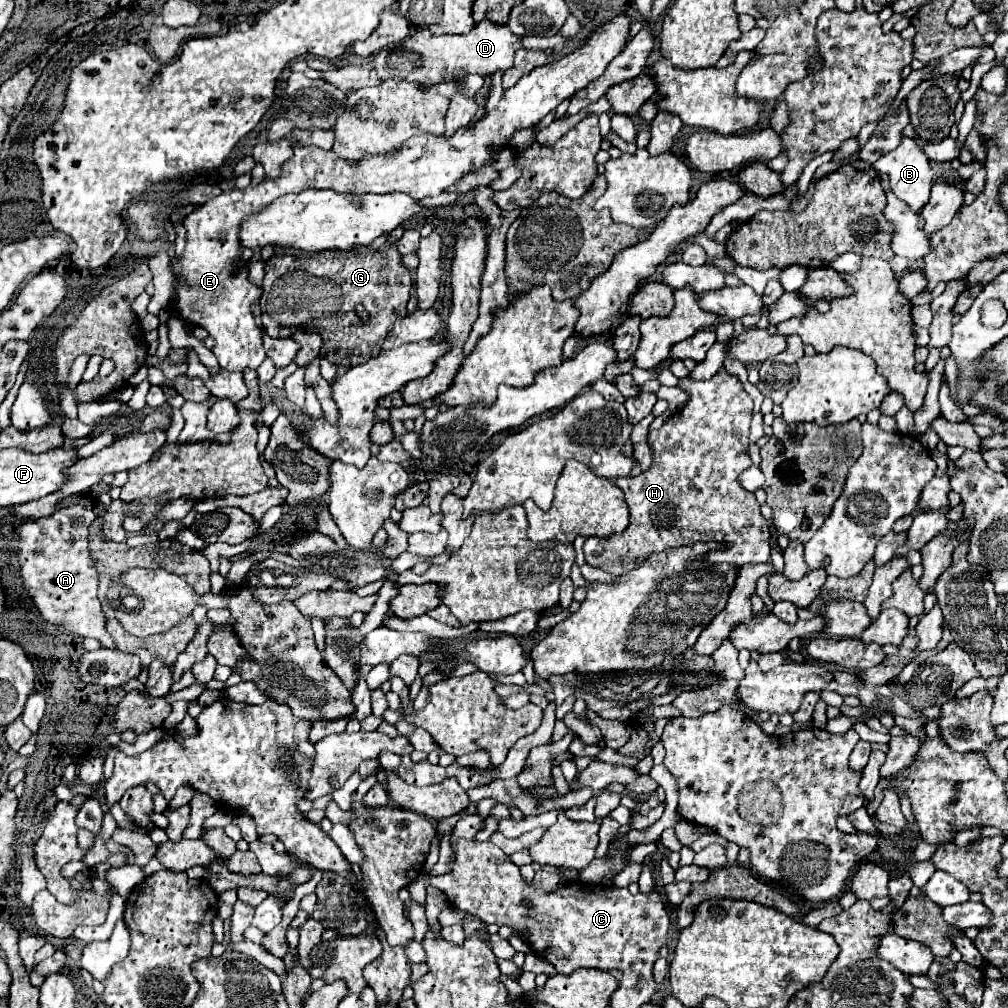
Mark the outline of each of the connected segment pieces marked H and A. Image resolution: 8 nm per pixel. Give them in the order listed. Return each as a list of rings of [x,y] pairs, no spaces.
[[[721,368],[707,382],[683,378],[679,386],[689,392],[691,398],[675,414],[675,418],[669,418],[659,430],[649,430],[649,446],[653,452],[651,466],[639,476],[621,476],[613,480],[615,486],[623,490],[625,500],[629,502],[631,518],[625,532],[615,534],[605,542],[591,542],[589,538],[585,540],[585,562],[593,568],[601,568],[613,576],[621,576],[649,554],[663,552],[667,548],[689,546],[695,542],[723,542],[725,548],[709,556],[709,560],[717,564],[745,566],[751,562],[769,562],[769,530],[765,518],[759,512],[759,502],[737,482],[739,474],[753,464],[747,452],[753,400],[743,390],[743,384],[725,368]]]
[[[75,504],[59,508],[45,520],[23,524],[19,528],[19,574],[45,622],[61,626],[67,634],[95,638],[103,648],[117,648],[105,630],[107,616],[97,596],[99,570],[89,550],[89,526],[93,520],[91,508]]]

